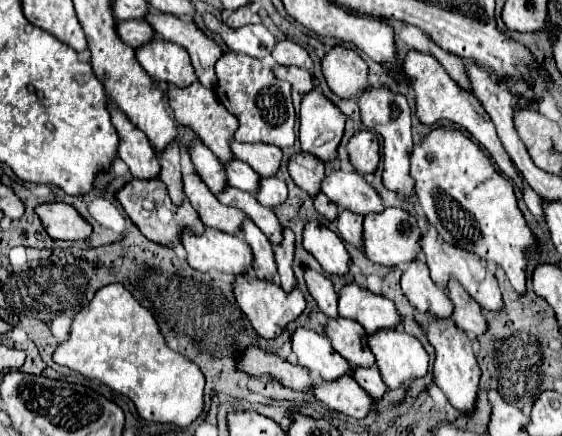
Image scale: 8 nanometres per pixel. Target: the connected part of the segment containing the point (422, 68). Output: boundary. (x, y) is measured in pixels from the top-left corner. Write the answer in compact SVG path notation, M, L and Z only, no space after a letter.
M408 52L406 58L404 58L404 74L408 78L414 78L414 84L412 84L412 90L416 92L416 102L418 102L418 118L428 124L428 126L434 126L436 122L442 122L442 120L448 120L452 124L458 124L462 126L466 132L470 132L472 138L476 138L488 152L490 156L494 158L494 162L498 164L498 168L520 188L524 190L524 184L522 184L522 178L520 174L516 172L508 152L504 150L498 134L496 134L496 128L492 124L492 120L488 120L488 114L484 112L482 104L476 100L474 94L468 94L466 90L458 88L458 84L448 76L448 72L442 68L442 64L434 58L434 56L428 56L428 54L422 54L422 52Z

